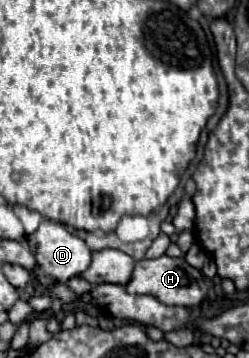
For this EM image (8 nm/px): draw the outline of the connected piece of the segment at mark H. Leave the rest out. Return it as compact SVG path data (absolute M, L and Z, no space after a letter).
M162 255L158 259L142 259L136 261L134 277L126 285L128 293L134 295L152 295L164 305L182 305L182 307L196 307L208 297L208 279L204 279L200 269L194 269L186 263L184 257L172 259L168 255Z

